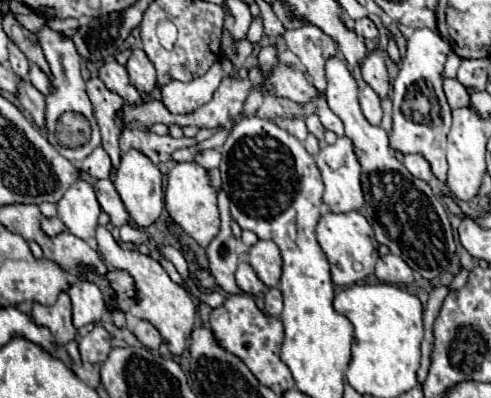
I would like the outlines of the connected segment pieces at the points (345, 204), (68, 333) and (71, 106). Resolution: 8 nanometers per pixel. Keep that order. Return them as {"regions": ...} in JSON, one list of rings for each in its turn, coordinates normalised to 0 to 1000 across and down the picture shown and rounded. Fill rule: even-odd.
{"regions":[[[[690,344],[678,364],[658,369],[646,389],[646,420],[662,460],[658,505],[678,535],[707,535],[739,515],[735,415],[711,344]]],[[[136,731],[120,736],[112,766],[92,771],[84,761],[67,761],[63,796],[75,817],[92,817],[104,827],[108,852],[120,872],[128,872],[136,857],[157,847],[157,827],[145,812],[145,751]]],[[[96,58],[71,83],[75,88],[75,103],[104,163],[104,183],[108,183],[108,209],[104,209],[104,234],[96,244],[96,339],[100,339],[100,359],[124,384],[132,389],[145,410],[161,415],[165,399],[173,399],[202,359],[206,359],[206,339],[202,339],[202,319],[198,319],[198,304],[189,294],[189,269],[185,269],[185,254],[173,234],[173,204],[165,193],[165,163],[161,163],[161,138],[157,138],[157,123],[149,118],[149,98],[141,98],[136,83],[128,78],[112,78],[104,73]],[[132,279],[157,279],[165,289],[173,289],[173,299],[185,309],[185,354],[173,359],[169,369],[161,374],[141,374],[141,369],[128,369],[116,349],[112,349],[112,309],[120,304],[120,294],[132,284]]]]}

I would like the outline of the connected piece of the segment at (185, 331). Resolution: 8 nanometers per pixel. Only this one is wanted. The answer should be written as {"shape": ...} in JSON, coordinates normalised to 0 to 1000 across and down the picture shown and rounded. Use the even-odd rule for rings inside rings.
{"shape":[[[198,570],[193,601],[198,601],[202,636],[210,641],[214,661],[226,676],[259,681],[275,706],[275,741],[271,751],[263,751],[263,786],[312,812],[328,832],[344,882],[352,892],[369,892],[385,862],[385,842],[397,817],[397,766],[389,746],[381,741],[381,731],[344,701],[340,681],[328,671],[324,656],[283,636],[279,626],[251,626],[214,570]]]}

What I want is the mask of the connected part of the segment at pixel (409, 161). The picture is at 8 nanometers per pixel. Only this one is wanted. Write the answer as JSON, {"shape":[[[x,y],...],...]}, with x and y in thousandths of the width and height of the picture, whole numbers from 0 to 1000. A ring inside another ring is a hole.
{"shape":[[[825,389],[821,410],[825,410],[829,430],[833,430],[841,445],[849,445],[849,450],[857,450],[857,455],[866,455],[866,460],[874,460],[874,455],[882,450],[882,435],[878,435],[878,425],[874,425],[874,410],[870,410],[857,389]]]}

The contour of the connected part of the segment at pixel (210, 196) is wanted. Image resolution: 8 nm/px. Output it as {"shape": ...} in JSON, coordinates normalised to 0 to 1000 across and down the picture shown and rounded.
{"shape":[[[356,410],[340,435],[336,470],[336,525],[360,555],[360,565],[393,595],[409,621],[422,621],[434,595],[446,585],[446,525],[442,525],[442,480],[430,465],[422,425],[401,410]]]}

